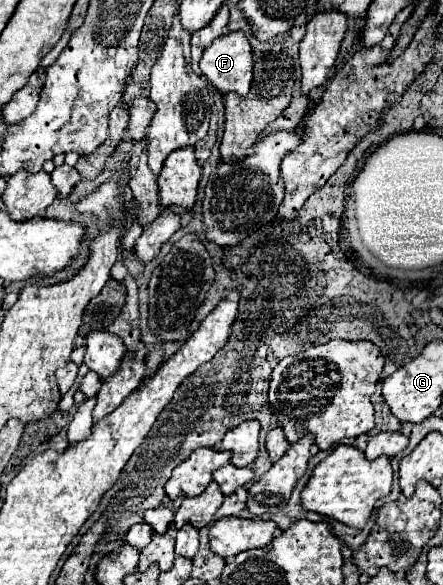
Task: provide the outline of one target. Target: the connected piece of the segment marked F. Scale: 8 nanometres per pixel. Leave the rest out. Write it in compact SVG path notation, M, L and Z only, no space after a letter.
M231 31L227 35L221 35L215 39L205 51L199 61L201 73L225 95L225 93L237 93L245 95L251 89L251 79L253 79L253 55L251 55L251 45L245 37L243 31Z

